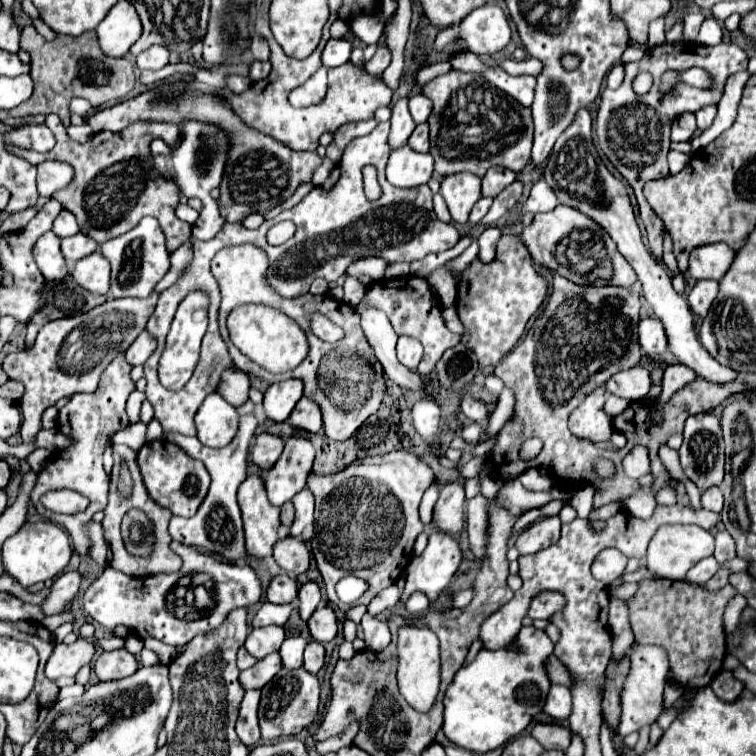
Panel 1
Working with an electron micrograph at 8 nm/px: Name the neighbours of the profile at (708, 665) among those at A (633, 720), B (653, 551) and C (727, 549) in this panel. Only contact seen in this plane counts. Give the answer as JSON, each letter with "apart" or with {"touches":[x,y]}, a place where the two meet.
{"A":{"touches":[665,652]},"B":{"touches":[669,579]},"C":"apart"}

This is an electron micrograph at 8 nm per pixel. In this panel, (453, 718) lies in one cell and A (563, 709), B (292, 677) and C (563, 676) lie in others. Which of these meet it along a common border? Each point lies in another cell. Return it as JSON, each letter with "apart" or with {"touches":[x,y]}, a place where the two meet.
{"A":{"touches":[545,697]},"B":"apart","C":{"touches":[546,670]}}

